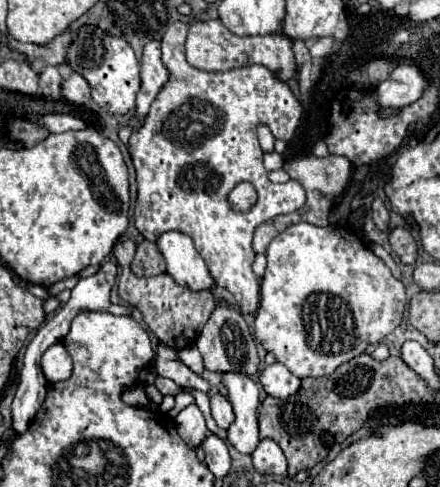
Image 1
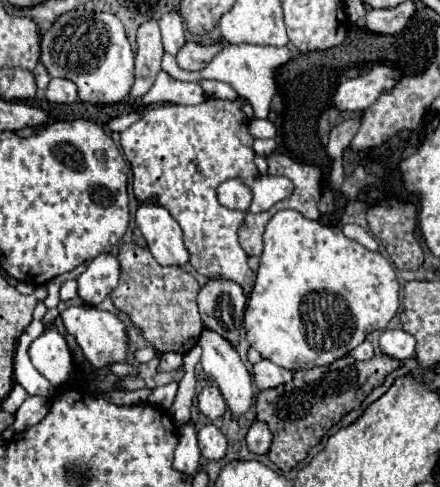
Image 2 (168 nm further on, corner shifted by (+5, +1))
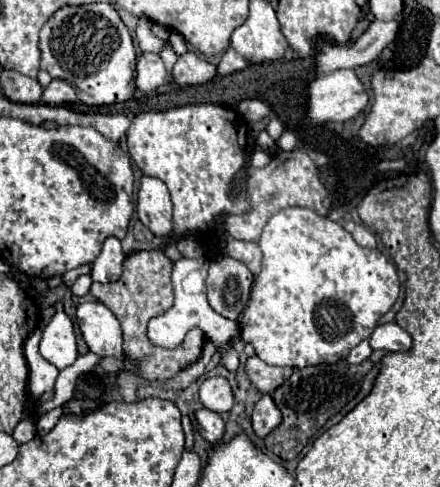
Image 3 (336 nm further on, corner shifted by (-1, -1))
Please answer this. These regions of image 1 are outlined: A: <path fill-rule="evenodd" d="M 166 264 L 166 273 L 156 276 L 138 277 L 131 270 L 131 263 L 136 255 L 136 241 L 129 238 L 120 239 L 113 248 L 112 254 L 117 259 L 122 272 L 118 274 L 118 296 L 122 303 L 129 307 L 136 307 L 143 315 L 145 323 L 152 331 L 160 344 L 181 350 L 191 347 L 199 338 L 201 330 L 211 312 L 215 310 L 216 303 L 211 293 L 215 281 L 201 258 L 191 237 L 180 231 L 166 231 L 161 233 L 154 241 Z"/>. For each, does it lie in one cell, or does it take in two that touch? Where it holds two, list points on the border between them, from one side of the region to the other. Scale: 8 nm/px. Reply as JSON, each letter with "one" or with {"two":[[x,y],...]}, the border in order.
{"A":{"two":[[166,271],[176,282],[192,290],[203,288],[210,290]]}}

